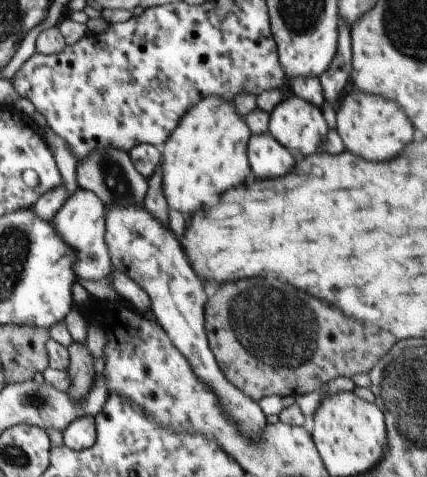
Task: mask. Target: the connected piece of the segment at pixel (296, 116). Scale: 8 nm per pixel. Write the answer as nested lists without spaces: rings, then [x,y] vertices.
[[[296,96],[281,100],[270,112],[268,121],[268,134],[276,139],[280,145],[290,150],[296,158],[320,152],[320,146],[326,140],[328,128],[322,117],[320,107],[307,103]]]

